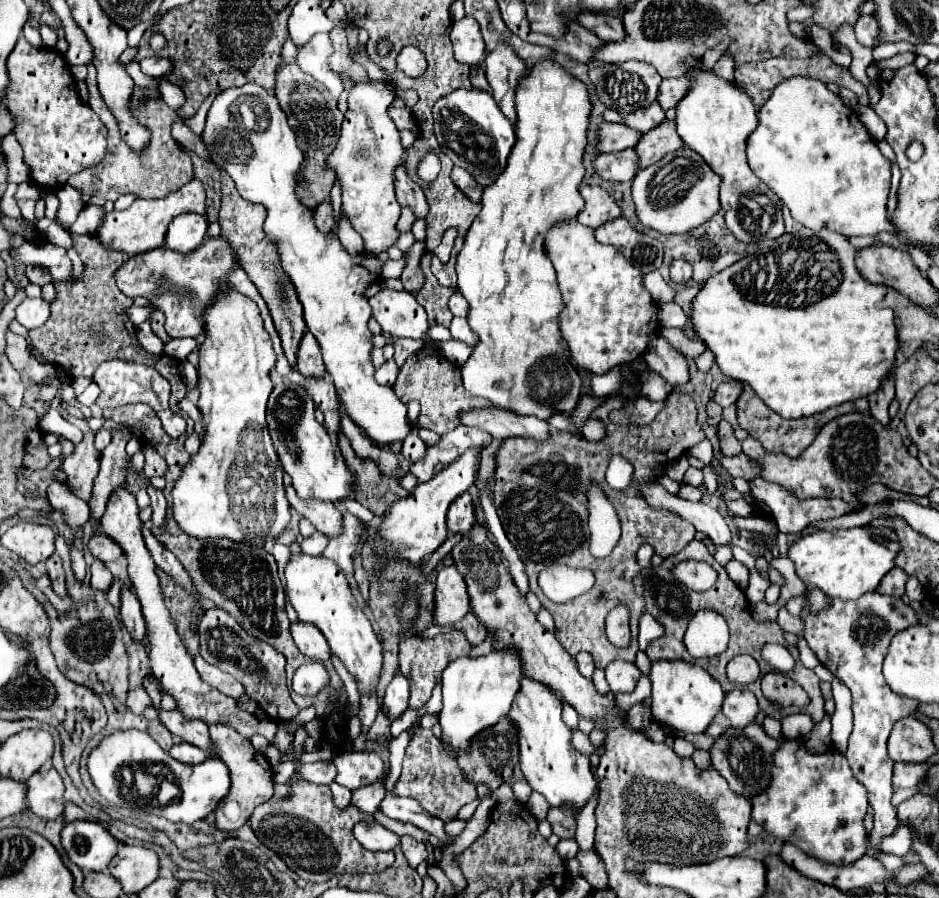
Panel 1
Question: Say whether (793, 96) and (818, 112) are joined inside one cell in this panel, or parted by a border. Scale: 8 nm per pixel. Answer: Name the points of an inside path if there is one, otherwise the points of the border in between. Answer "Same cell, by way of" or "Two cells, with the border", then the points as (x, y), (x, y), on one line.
Same cell, by way of (806, 108)

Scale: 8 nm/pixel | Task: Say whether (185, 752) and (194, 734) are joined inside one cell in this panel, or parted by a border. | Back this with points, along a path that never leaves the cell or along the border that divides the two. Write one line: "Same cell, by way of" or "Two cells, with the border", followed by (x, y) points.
Two cells, with the border (176, 741), (190, 743), (190, 745), (195, 745), (196, 747), (199, 747), (200, 749), (207, 751), (207, 754), (211, 755)

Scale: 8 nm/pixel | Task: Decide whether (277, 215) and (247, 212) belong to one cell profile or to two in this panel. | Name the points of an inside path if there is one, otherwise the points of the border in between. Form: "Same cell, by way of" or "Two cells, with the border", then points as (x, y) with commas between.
Two cells, with the border (236, 187), (238, 193), (246, 201), (262, 204), (266, 208), (267, 217), (264, 223), (264, 231), (267, 238), (270, 238), (275, 243)

